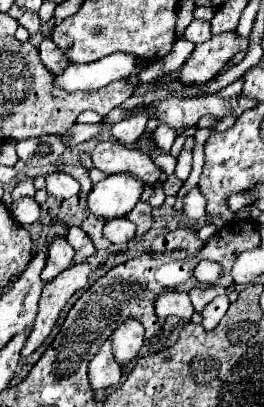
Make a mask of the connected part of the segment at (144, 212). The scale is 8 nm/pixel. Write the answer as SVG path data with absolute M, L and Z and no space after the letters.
M138 202L134 210L126 214L126 218L136 224L136 236L144 236L152 226L152 208L146 202Z

